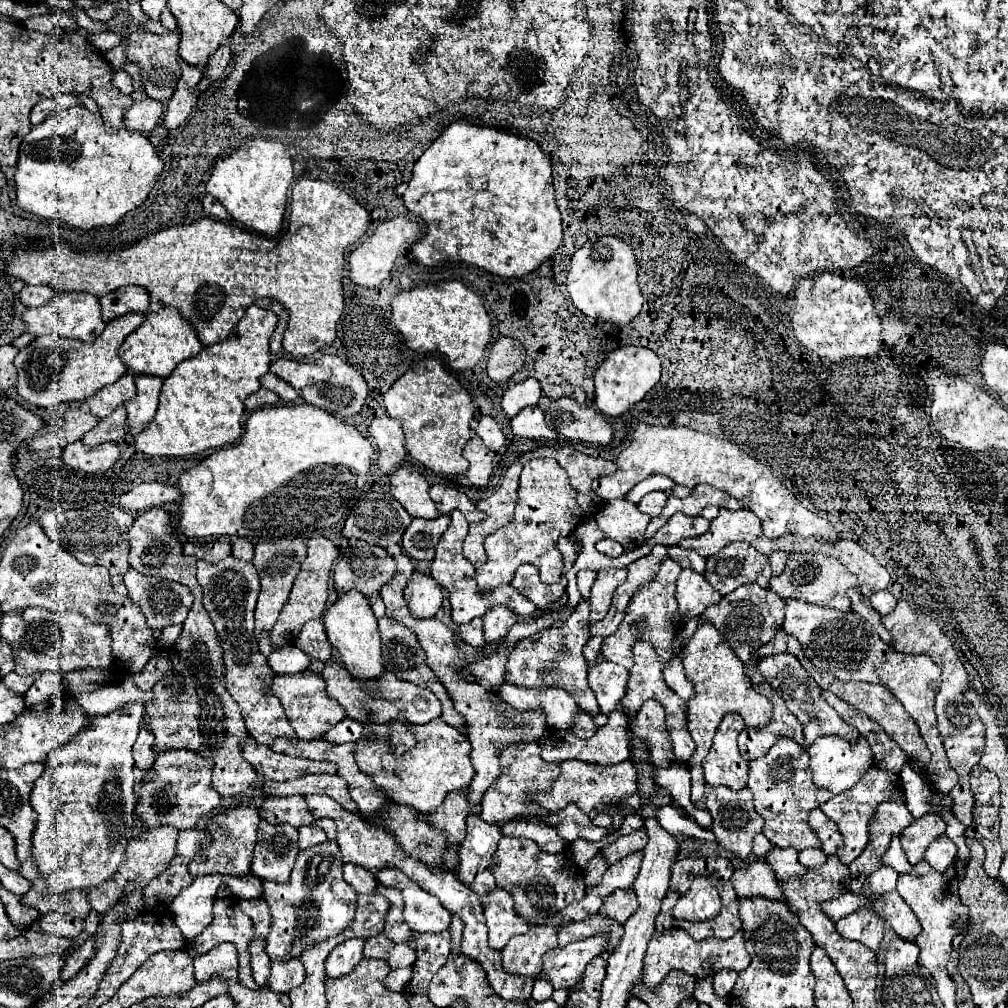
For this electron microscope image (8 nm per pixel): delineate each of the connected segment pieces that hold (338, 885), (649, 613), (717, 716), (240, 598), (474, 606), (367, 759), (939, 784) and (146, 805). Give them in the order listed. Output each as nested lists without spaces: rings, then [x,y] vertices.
[[[325,842],[317,848],[299,852],[289,882],[263,882],[263,898],[273,914],[265,946],[271,960],[285,962],[289,958],[299,958],[305,948],[341,934],[353,922],[357,892],[353,892],[353,888],[343,880],[341,864],[343,860],[337,842]]]
[[[665,558],[659,564],[659,570],[657,570],[655,578],[635,592],[635,596],[631,598],[631,602],[625,610],[625,616],[623,616],[623,622],[621,622],[619,630],[615,634],[607,636],[603,646],[601,646],[601,654],[603,654],[605,660],[621,664],[623,668],[629,670],[634,664],[632,647],[635,640],[647,640],[647,642],[655,644],[655,652],[659,654],[661,662],[671,660],[671,654],[673,654],[671,652],[671,640],[673,640],[673,636],[677,632],[677,626],[681,622],[679,606],[677,606],[677,600],[675,600],[675,584],[677,584],[679,572],[681,572],[681,566],[677,562],[673,562],[671,558]]]
[[[701,622],[693,638],[683,648],[683,666],[687,680],[693,684],[695,694],[687,702],[689,704],[689,732],[695,740],[695,754],[687,762],[691,772],[691,800],[699,802],[705,794],[705,776],[703,776],[703,758],[709,754],[713,736],[723,720],[725,714],[737,712],[747,726],[763,730],[771,718],[773,718],[773,704],[753,690],[751,682],[743,674],[743,662],[735,656],[735,652],[729,648],[727,640],[721,636],[721,632],[711,622]]]
[[[227,556],[217,564],[199,560],[197,582],[203,588],[203,606],[215,624],[217,640],[223,648],[225,682],[227,682],[225,688],[239,704],[247,732],[263,746],[271,746],[277,738],[295,742],[297,734],[293,732],[289,720],[283,714],[281,702],[275,698],[271,689],[275,673],[269,668],[267,658],[261,656],[257,648],[257,640],[253,636],[253,626],[251,626],[253,622],[247,622],[253,620],[253,606],[249,602],[257,604],[257,596],[259,596],[257,568],[251,562],[243,562],[233,556]]]
[[[459,510],[451,512],[451,524],[447,528],[447,532],[441,536],[439,544],[437,544],[437,554],[431,566],[431,576],[449,592],[449,600],[451,600],[451,618],[455,624],[467,624],[469,620],[473,620],[475,616],[483,616],[491,606],[495,604],[509,604],[513,608],[513,612],[517,612],[521,618],[531,618],[533,612],[537,610],[517,588],[513,586],[500,585],[492,592],[479,592],[477,584],[475,584],[475,568],[471,562],[465,560],[463,556],[463,540],[467,536],[467,520]]]
[[[441,718],[431,720],[431,722],[423,724],[423,726],[415,726],[413,734],[415,734],[415,746],[409,748],[403,756],[395,756],[395,750],[389,744],[389,724],[375,724],[375,732],[373,732],[373,728],[365,728],[365,736],[355,742],[357,744],[355,758],[357,758],[357,764],[359,764],[361,772],[371,776],[375,780],[375,784],[389,798],[393,798],[399,804],[411,806],[417,812],[429,812],[429,810],[435,810],[445,800],[445,796],[449,792],[453,792],[457,788],[463,788],[473,780],[475,770],[473,770],[471,760],[469,760],[471,744],[469,744],[467,736],[463,736],[457,728],[445,724]]]
[[[787,600],[783,626],[785,632],[791,632],[801,642],[805,656],[811,660],[811,664],[817,666],[817,670],[827,670],[839,680],[861,680],[883,684],[893,696],[897,696],[903,708],[917,722],[921,736],[931,752],[929,774],[933,788],[941,794],[951,792],[951,788],[957,784],[955,780],[957,772],[949,766],[933,712],[933,700],[941,686],[941,668],[937,668],[937,664],[929,660],[929,656],[925,654],[911,656],[893,650],[879,638],[879,634],[871,628],[871,624],[865,618],[857,616],[855,612],[839,612],[835,608],[823,608],[801,600]]]
[[[167,750],[161,752],[153,764],[155,780],[135,784],[135,796],[139,804],[135,808],[135,816],[143,820],[145,828],[155,828],[163,824],[171,824],[179,830],[189,830],[199,824],[201,818],[209,816],[221,804],[221,796],[211,786],[213,762],[205,756],[189,750]]]

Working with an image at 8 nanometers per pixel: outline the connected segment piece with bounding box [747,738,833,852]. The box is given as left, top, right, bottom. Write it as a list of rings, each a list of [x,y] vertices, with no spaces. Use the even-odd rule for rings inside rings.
[[[783,738],[769,750],[767,756],[749,762],[749,782],[747,788],[753,792],[755,810],[763,816],[763,834],[779,848],[793,846],[795,850],[819,848],[817,836],[807,826],[807,816],[811,810],[819,808],[833,798],[831,792],[821,790],[811,780],[809,754],[805,748],[797,746],[795,740]]]

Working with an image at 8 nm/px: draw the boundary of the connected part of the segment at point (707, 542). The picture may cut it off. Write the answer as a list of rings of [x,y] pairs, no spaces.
[[[721,508],[719,510],[719,516],[711,522],[711,528],[697,536],[697,538],[685,538],[681,540],[681,548],[689,548],[689,550],[697,550],[699,556],[703,558],[709,558],[713,556],[715,552],[719,552],[723,546],[727,546],[729,542],[735,542],[735,540],[745,540],[749,542],[757,552],[761,554],[769,554],[773,550],[785,550],[785,552],[791,552],[791,550],[807,550],[809,552],[809,538],[797,538],[797,536],[781,536],[781,538],[775,538],[775,540],[769,540],[767,536],[763,536],[763,528],[761,528],[761,522],[759,518],[751,512],[751,510],[725,510]]]

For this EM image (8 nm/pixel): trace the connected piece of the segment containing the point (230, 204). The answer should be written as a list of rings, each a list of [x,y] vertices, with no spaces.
[[[251,138],[233,154],[217,160],[205,190],[213,194],[227,212],[245,228],[277,236],[287,208],[287,190],[293,182],[293,160],[283,142],[267,138]]]

